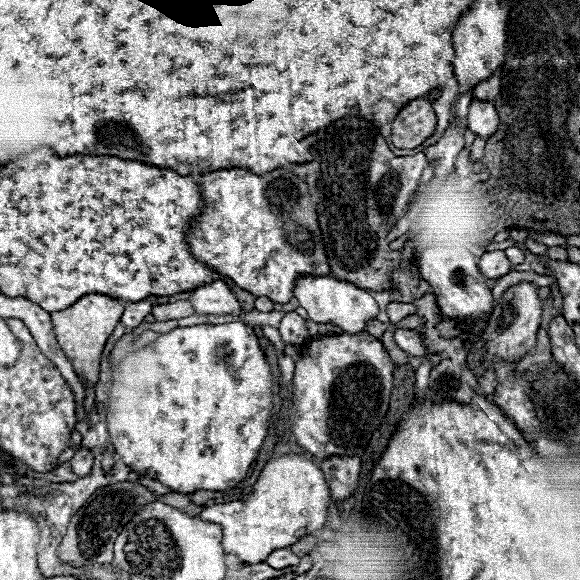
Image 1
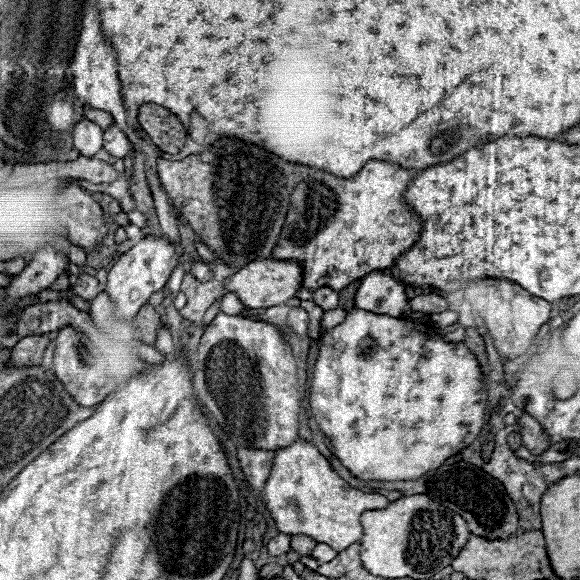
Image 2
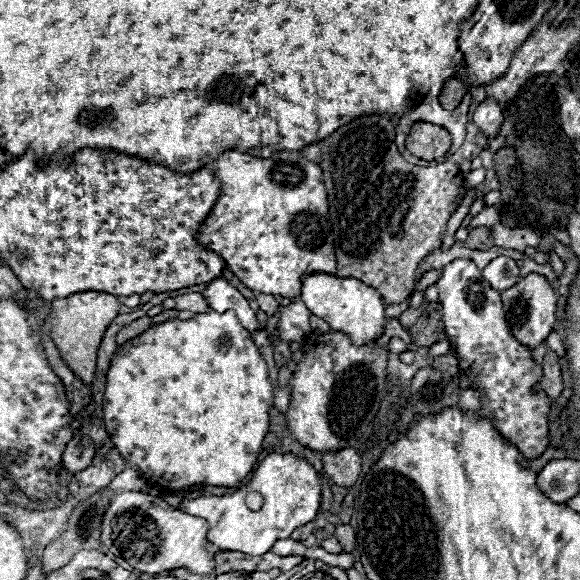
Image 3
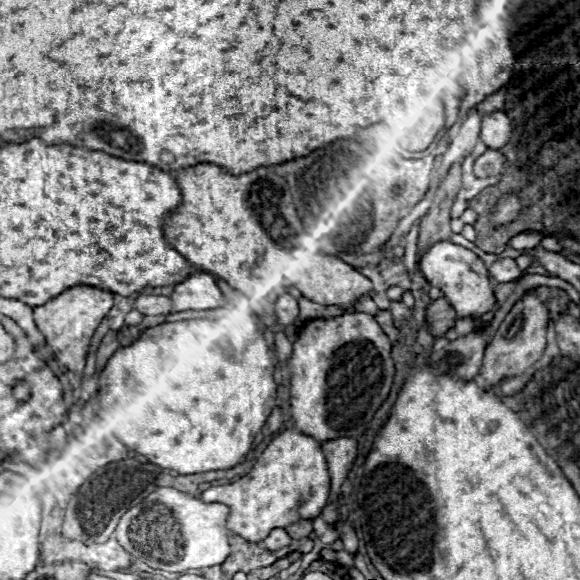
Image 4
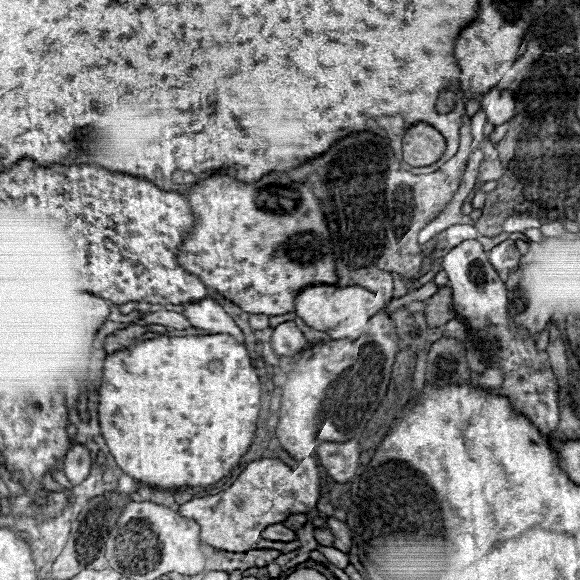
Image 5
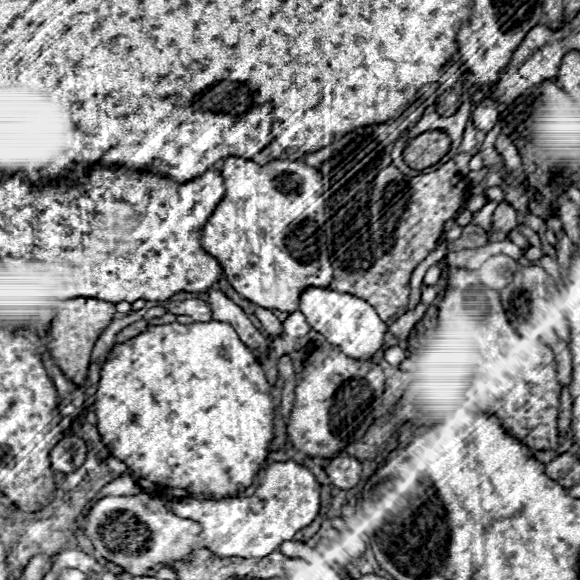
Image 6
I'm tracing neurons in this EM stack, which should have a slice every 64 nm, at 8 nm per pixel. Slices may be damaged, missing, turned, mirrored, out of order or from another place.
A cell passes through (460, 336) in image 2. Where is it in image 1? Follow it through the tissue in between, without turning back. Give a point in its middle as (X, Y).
(148, 337)

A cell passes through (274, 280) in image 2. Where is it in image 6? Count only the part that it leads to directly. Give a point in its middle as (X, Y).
(348, 322)

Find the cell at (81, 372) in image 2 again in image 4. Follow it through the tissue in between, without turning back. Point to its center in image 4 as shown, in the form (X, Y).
(521, 340)

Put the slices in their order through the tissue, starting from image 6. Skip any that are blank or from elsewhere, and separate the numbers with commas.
6, 3, 5, 1, 4, 2

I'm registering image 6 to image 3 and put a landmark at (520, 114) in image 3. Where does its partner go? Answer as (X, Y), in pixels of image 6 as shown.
(517, 116)

